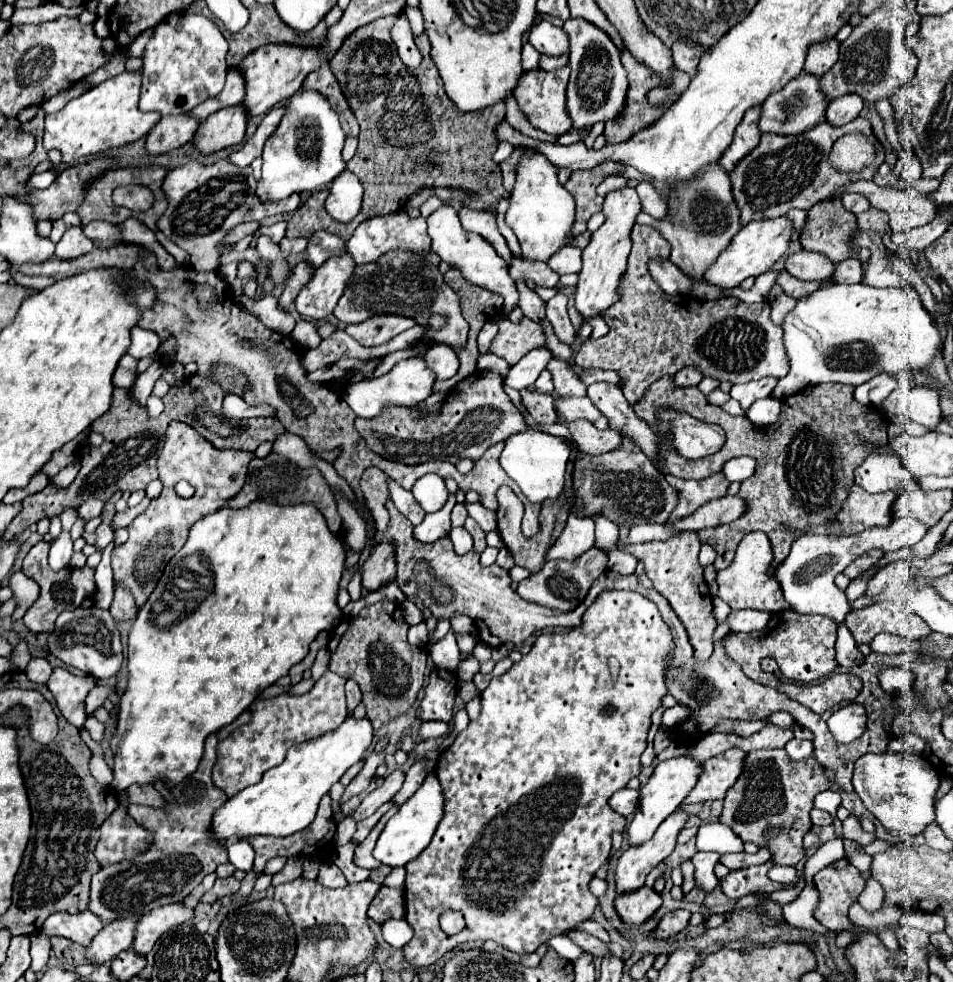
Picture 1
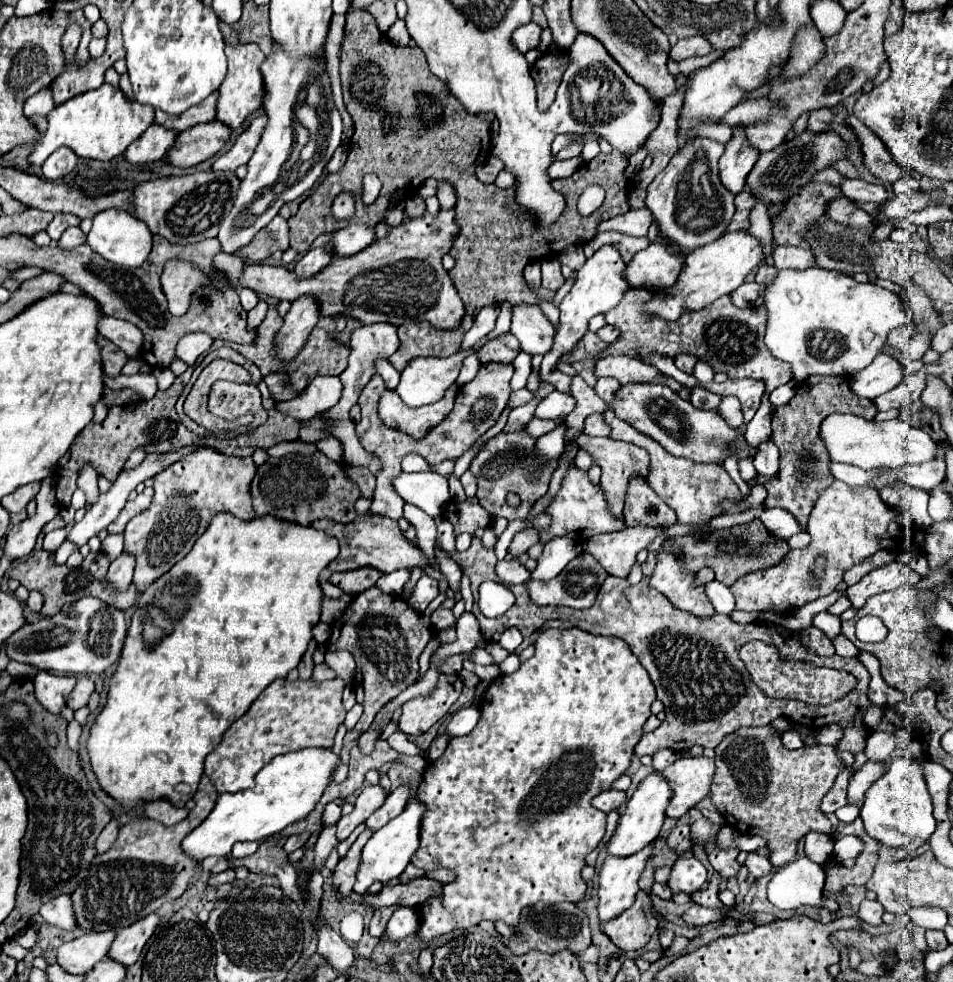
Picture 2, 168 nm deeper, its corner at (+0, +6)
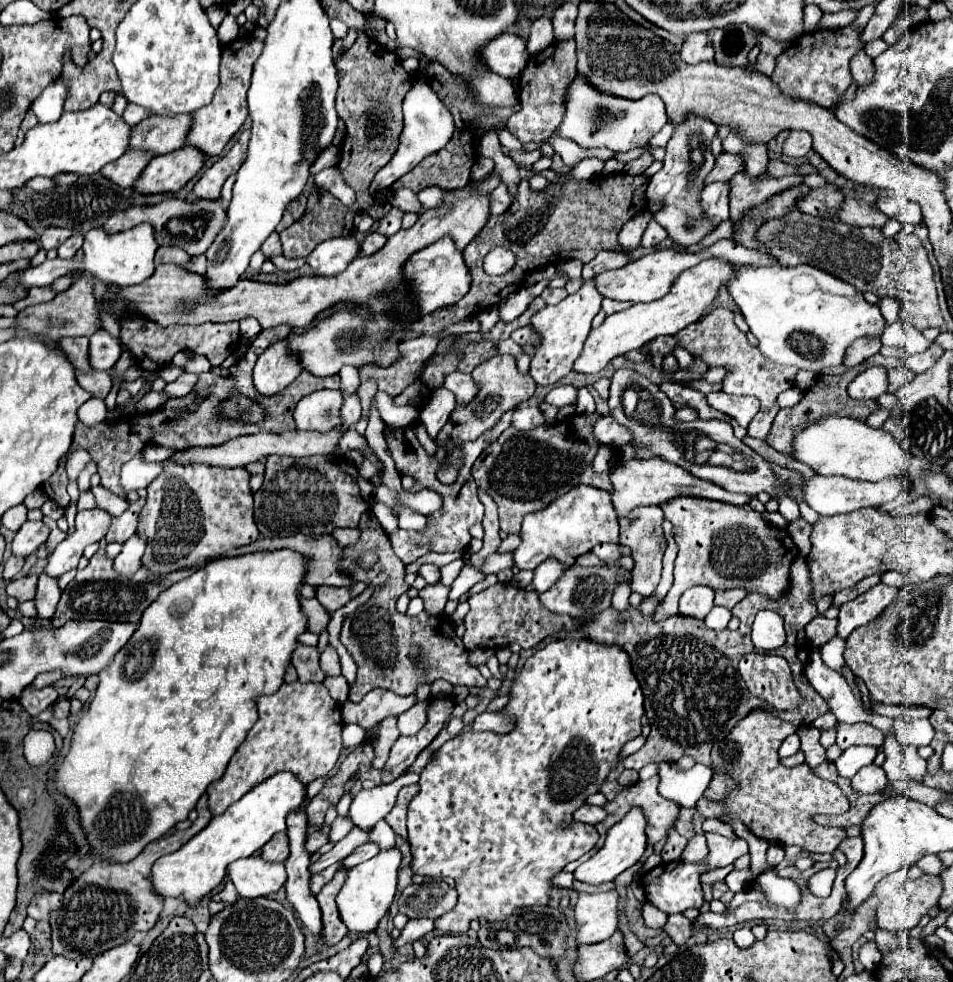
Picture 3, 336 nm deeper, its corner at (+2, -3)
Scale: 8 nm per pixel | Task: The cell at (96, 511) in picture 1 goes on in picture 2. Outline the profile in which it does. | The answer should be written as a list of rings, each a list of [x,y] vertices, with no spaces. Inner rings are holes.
[[[85,465],[85,467],[81,469],[77,485],[79,485],[79,489],[85,493],[87,503],[93,505],[93,503],[99,499],[101,493],[99,493],[99,487],[97,487],[97,473],[95,473],[95,469],[93,469],[91,465]]]

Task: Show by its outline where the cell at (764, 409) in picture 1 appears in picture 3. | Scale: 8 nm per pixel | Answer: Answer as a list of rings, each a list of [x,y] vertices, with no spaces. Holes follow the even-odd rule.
[[[793,386],[793,388],[785,390],[785,392],[781,392],[777,400],[779,400],[779,406],[785,408],[785,406],[795,406],[801,398],[803,398],[803,390],[797,388],[797,386]]]

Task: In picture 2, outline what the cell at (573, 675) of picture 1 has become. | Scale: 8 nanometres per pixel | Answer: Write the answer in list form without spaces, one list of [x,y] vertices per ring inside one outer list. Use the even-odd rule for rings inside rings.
[[[577,627],[571,629],[545,629],[537,637],[537,651],[531,659],[521,663],[521,667],[511,673],[511,675],[499,675],[491,685],[485,689],[485,693],[479,697],[479,707],[481,707],[481,719],[477,727],[465,735],[465,737],[453,737],[445,749],[445,753],[431,761],[429,767],[423,773],[421,785],[417,789],[417,797],[427,803],[427,813],[421,821],[421,847],[413,855],[411,863],[423,871],[447,867],[457,873],[455,881],[443,885],[443,895],[441,897],[431,897],[431,901],[423,903],[417,907],[419,913],[419,931],[417,937],[423,943],[429,943],[433,939],[439,939],[455,929],[469,929],[479,925],[483,919],[489,921],[503,921],[509,925],[515,933],[519,931],[519,919],[523,907],[531,907],[539,901],[553,905],[561,901],[571,901],[579,903],[585,897],[587,883],[581,877],[581,869],[587,865],[585,857],[601,843],[605,835],[605,813],[595,809],[591,805],[591,799],[603,793],[605,789],[611,789],[611,785],[627,773],[633,757],[633,749],[639,743],[643,735],[643,723],[651,715],[651,703],[657,699],[655,695],[655,685],[649,677],[649,673],[643,669],[639,659],[631,653],[631,647],[623,643],[619,637],[603,637],[603,635],[591,635],[587,631],[581,631]]]

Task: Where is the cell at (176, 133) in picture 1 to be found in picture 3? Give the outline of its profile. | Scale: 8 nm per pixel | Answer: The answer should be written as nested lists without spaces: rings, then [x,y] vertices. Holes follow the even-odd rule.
[[[127,150],[117,162],[111,162],[109,166],[101,168],[99,174],[103,174],[107,180],[121,188],[129,188],[139,178],[151,158],[153,156],[149,154],[141,154],[141,150]]]

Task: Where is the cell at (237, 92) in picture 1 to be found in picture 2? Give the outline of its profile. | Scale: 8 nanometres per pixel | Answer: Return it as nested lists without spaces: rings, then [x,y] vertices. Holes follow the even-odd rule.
[[[219,91],[211,93],[207,99],[203,99],[199,105],[193,105],[191,109],[187,109],[185,113],[181,115],[169,115],[169,113],[163,113],[163,111],[155,111],[155,121],[169,127],[169,129],[175,129],[175,131],[185,131],[197,123],[205,123],[205,121],[211,121],[215,119],[215,105],[217,105],[217,99],[219,99]]]

